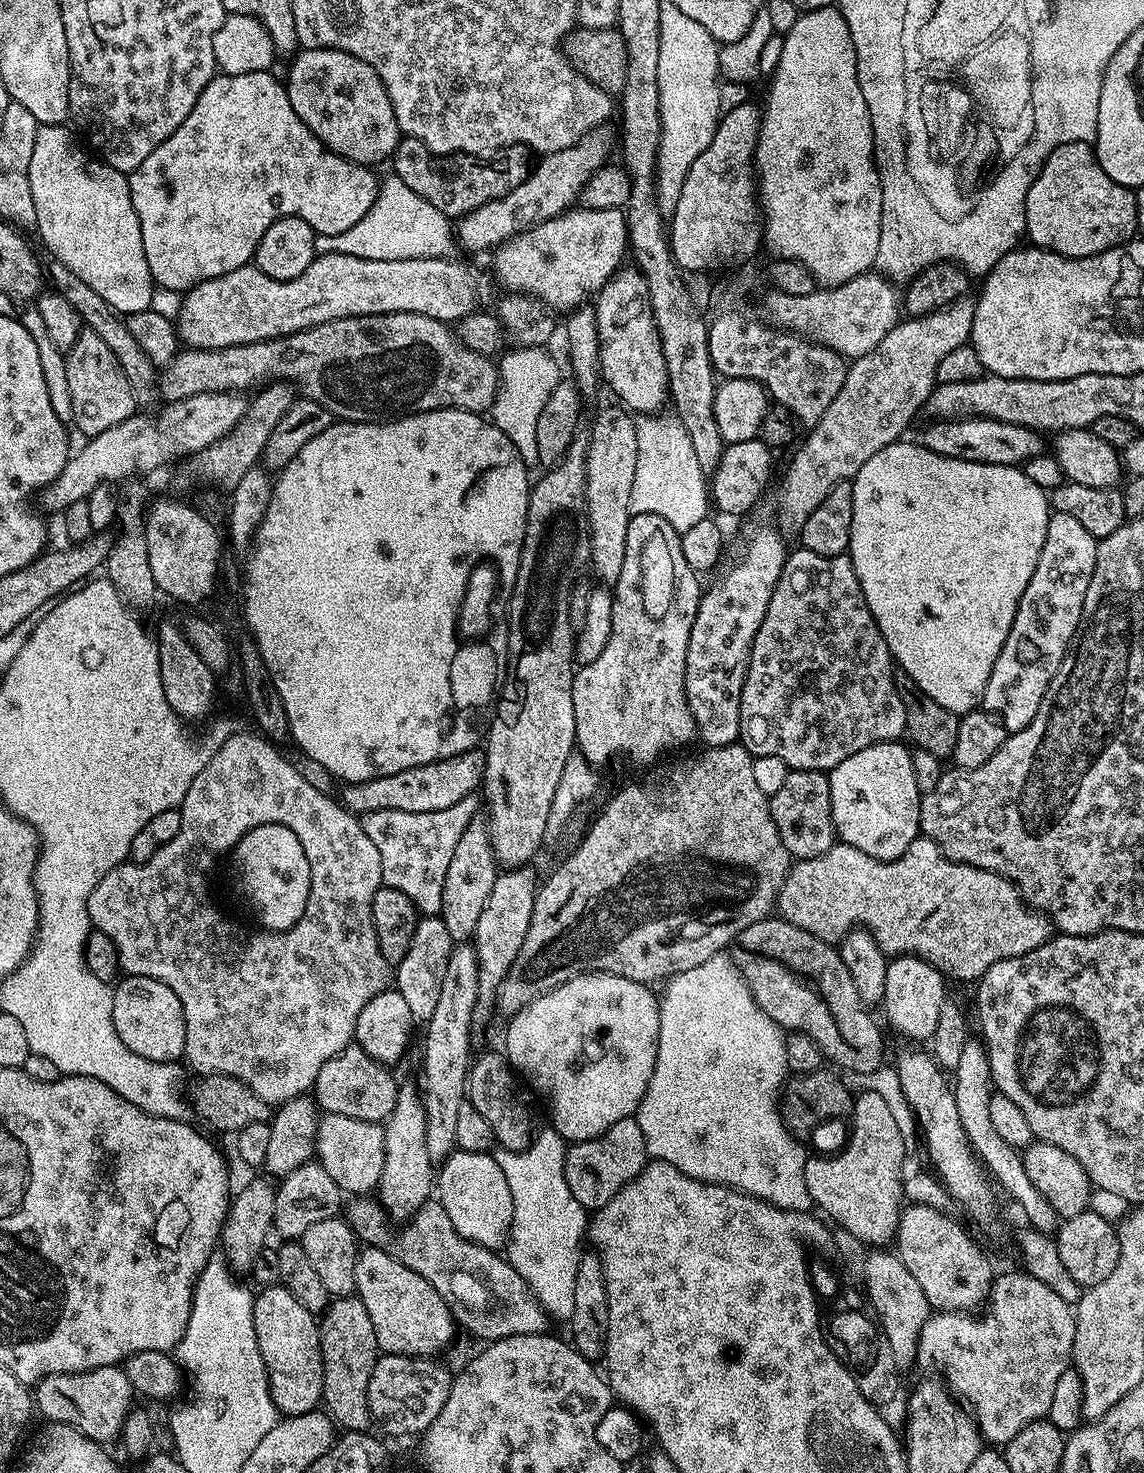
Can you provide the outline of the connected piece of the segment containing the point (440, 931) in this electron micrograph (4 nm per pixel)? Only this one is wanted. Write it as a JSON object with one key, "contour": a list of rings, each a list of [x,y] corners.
{"contour":[[[439,915],[417,919],[409,949],[406,950],[406,958],[402,958],[402,962],[394,968],[394,987],[402,994],[406,1006],[410,1006],[413,1021],[427,1022],[434,1014],[438,1006],[438,994],[442,994],[442,978],[446,974],[446,962],[453,947],[454,941],[450,938],[450,930],[446,930]]]}

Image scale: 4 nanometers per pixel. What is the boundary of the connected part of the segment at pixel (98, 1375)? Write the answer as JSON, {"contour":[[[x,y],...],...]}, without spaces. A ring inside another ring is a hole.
{"contour":[[[111,1364],[95,1368],[89,1372],[68,1372],[66,1375],[48,1375],[39,1381],[34,1388],[34,1406],[37,1413],[46,1418],[49,1423],[70,1425],[71,1428],[79,1428],[83,1436],[88,1436],[97,1442],[109,1442],[119,1437],[124,1419],[134,1406],[134,1389],[126,1378],[123,1367]]]}

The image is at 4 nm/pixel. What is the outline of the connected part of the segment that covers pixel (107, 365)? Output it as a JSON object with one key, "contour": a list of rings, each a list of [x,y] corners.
{"contour":[[[81,330],[74,346],[65,355],[66,382],[70,386],[70,402],[72,403],[72,424],[74,428],[91,438],[126,422],[137,415],[138,405],[132,392],[130,382],[118,366],[118,358],[114,358],[114,350],[102,342],[98,334]]]}

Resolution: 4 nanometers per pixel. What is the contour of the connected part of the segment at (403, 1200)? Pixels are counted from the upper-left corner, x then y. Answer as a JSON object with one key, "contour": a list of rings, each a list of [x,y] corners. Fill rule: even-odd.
{"contour":[[[401,1087],[396,1105],[384,1124],[384,1165],[378,1189],[378,1204],[389,1217],[407,1221],[434,1192],[434,1162],[426,1150],[426,1116],[421,1095],[412,1088]]]}

